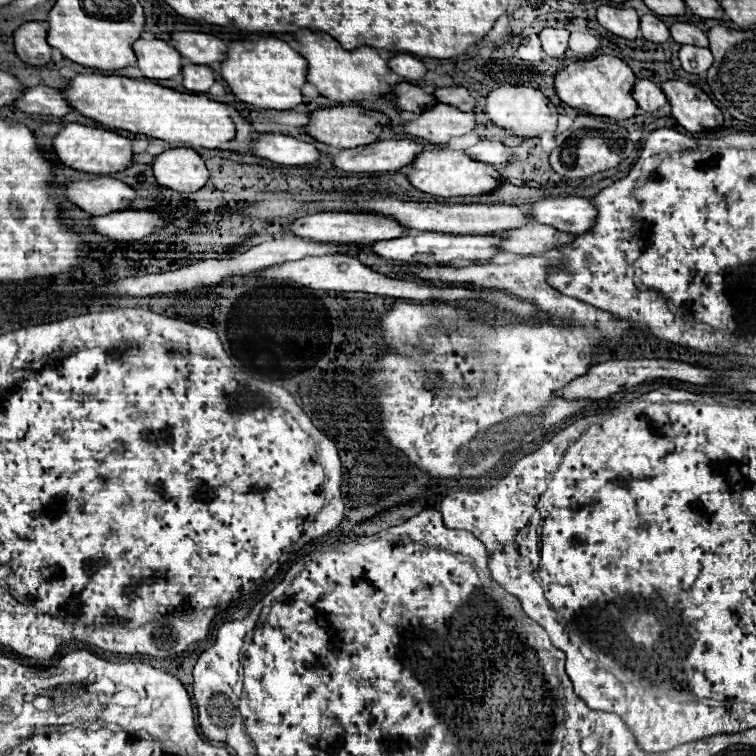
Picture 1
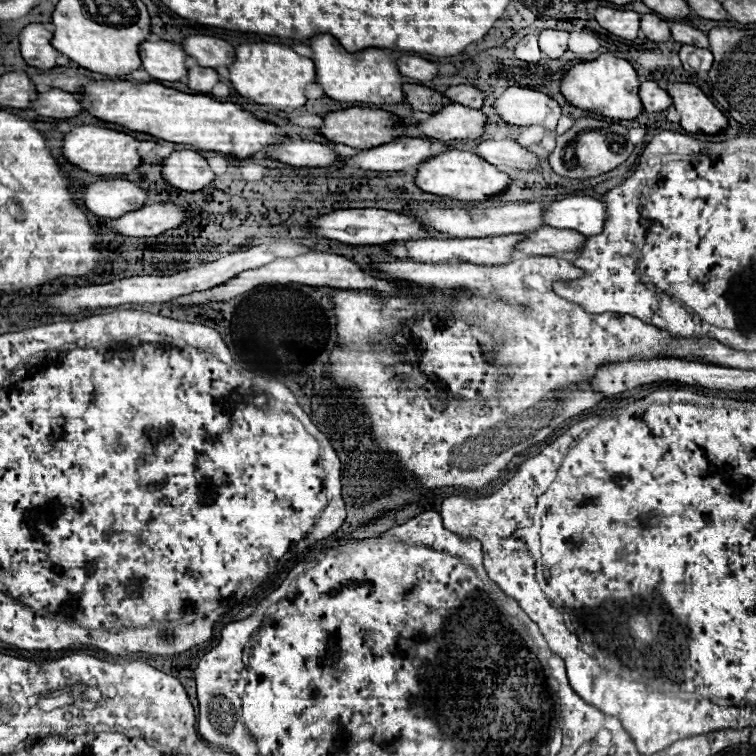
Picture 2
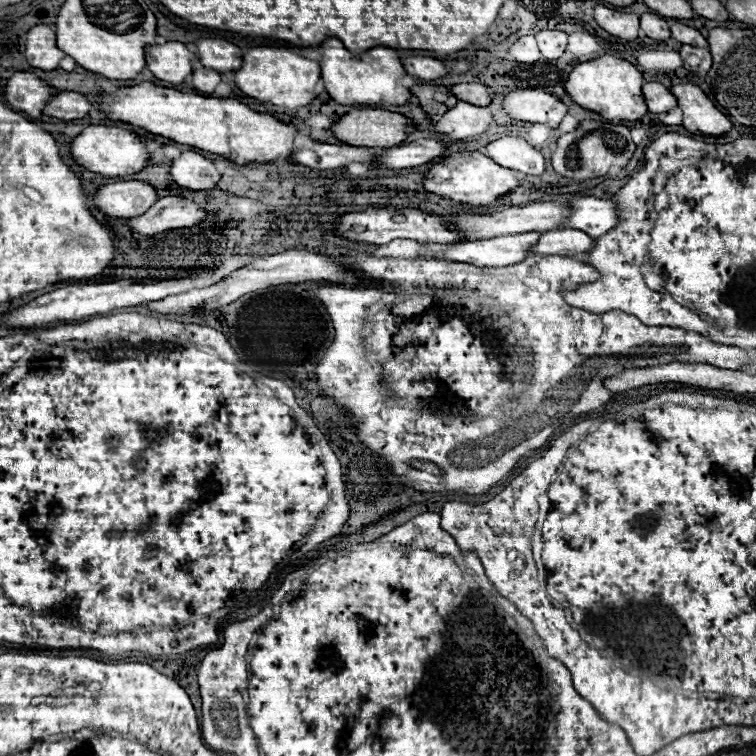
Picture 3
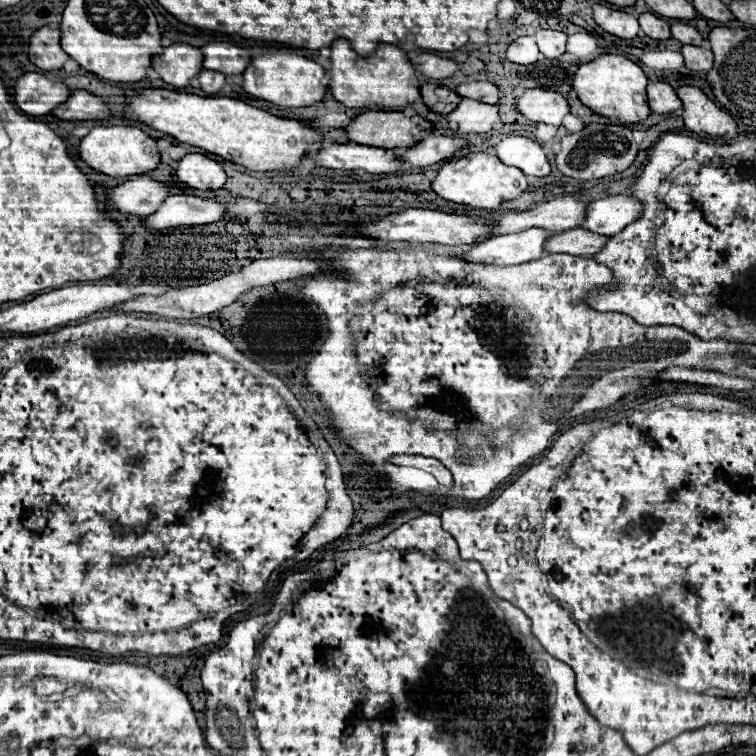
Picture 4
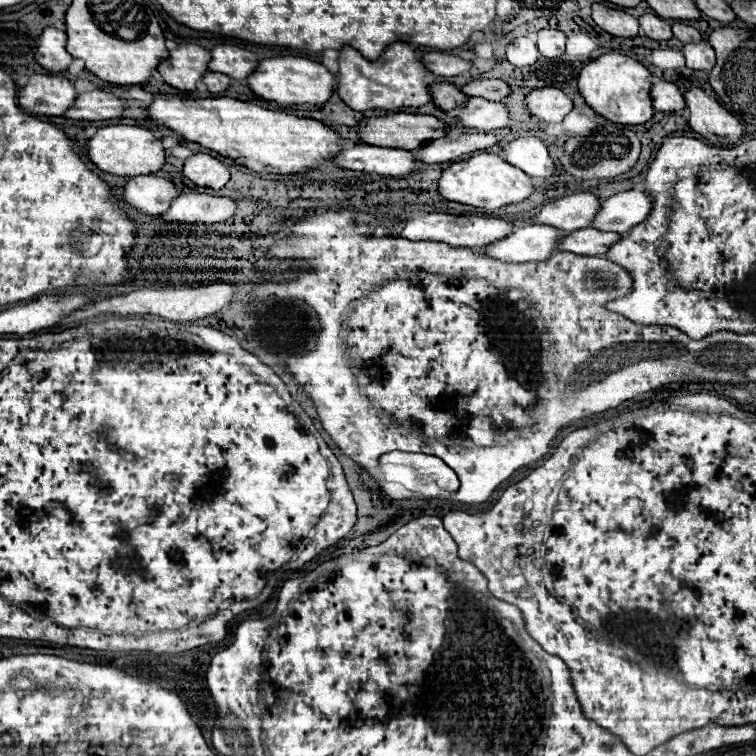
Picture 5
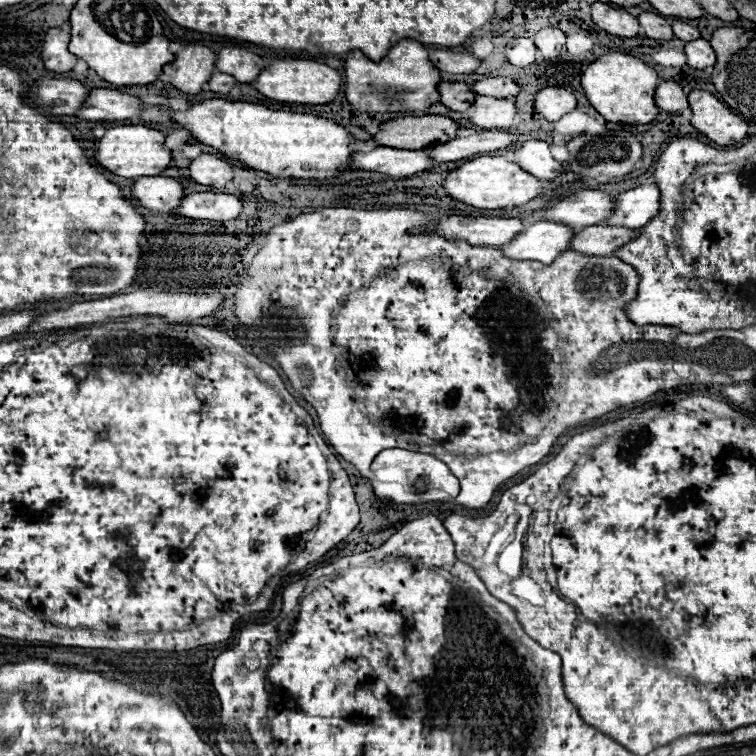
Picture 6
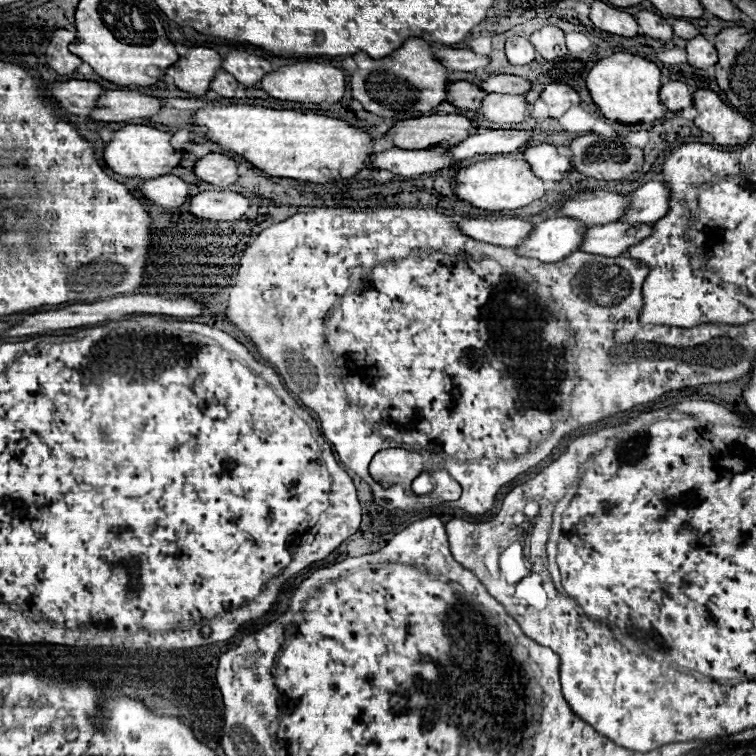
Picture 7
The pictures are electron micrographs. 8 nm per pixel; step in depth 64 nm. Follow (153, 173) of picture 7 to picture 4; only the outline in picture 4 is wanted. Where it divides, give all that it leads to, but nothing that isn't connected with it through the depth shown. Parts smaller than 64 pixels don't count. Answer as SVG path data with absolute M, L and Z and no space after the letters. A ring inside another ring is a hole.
M116 126L116 130L90 130L78 146L80 158L94 170L108 176L134 176L156 170L160 164L160 152L156 140L150 138L144 130L132 126Z

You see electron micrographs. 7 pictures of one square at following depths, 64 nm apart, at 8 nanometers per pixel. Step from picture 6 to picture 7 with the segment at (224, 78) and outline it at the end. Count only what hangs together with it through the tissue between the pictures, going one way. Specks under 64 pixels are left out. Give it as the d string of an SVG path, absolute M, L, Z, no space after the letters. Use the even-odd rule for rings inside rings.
M220 70L220 72L214 76L210 88L212 88L214 92L218 92L220 96L224 96L224 98L234 98L234 92L236 92L236 88L238 88L238 80L236 80L232 74Z

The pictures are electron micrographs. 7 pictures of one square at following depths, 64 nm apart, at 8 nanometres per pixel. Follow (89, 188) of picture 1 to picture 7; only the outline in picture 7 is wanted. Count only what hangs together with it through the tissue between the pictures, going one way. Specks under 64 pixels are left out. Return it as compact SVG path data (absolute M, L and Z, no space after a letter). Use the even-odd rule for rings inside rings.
M168 174L168 176L144 180L142 192L156 206L176 208L176 206L186 204L188 194L190 194L190 184L178 176Z

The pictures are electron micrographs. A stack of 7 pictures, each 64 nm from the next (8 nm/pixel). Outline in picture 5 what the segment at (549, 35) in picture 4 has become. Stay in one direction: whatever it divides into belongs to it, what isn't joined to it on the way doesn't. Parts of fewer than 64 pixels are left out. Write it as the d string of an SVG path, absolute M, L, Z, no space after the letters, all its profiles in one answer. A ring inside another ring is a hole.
M544 28L536 34L536 44L538 50L542 52L542 56L546 58L558 58L564 54L564 42L566 36L560 30L552 30L552 28Z

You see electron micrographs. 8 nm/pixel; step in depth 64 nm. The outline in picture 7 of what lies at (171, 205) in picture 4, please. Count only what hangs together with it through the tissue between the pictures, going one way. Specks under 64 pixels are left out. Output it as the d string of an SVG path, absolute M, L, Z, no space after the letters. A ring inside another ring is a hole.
M210 190L210 192L202 192L194 198L190 198L188 206L190 206L190 212L200 218L238 220L248 212L250 200L238 192Z

